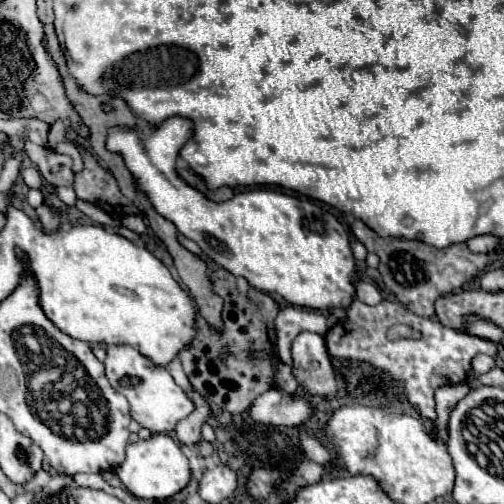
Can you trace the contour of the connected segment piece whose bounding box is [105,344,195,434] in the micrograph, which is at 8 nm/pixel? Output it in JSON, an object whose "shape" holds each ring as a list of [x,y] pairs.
{"shape":[[[109,346],[105,372],[111,386],[127,398],[133,420],[139,422],[143,428],[151,430],[151,434],[169,434],[181,418],[187,418],[195,410],[195,404],[185,394],[185,390],[177,386],[173,376],[165,368],[155,366],[149,358],[145,358],[131,346]]]}

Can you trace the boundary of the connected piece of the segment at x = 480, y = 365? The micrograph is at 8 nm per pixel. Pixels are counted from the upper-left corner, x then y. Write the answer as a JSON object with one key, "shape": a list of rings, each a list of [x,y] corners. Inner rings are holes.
{"shape":[[[478,354],[472,360],[471,366],[475,374],[481,375],[495,367],[495,359],[485,354]]]}

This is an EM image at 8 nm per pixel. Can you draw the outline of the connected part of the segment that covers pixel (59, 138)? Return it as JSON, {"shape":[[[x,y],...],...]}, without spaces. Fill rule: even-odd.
{"shape":[[[57,120],[55,124],[51,124],[51,130],[49,130],[49,138],[47,138],[47,148],[49,150],[55,150],[55,144],[57,142],[65,142],[65,132],[67,132],[67,126],[63,120]]]}

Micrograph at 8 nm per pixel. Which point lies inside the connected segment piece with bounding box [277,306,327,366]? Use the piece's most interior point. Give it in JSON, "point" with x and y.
{"point":[292,321]}

